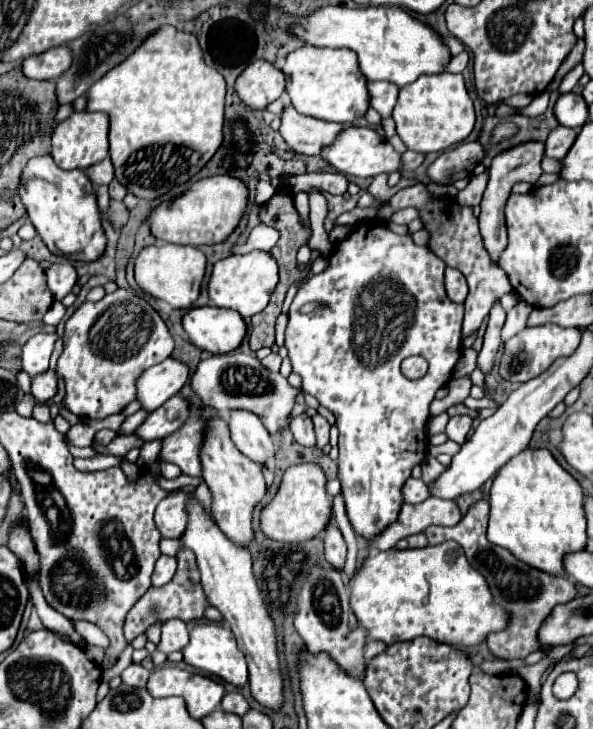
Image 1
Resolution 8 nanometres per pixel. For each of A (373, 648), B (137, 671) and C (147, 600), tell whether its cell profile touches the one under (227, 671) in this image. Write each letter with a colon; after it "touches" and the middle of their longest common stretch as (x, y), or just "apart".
A: apart
B: apart
C: touches (194, 620)

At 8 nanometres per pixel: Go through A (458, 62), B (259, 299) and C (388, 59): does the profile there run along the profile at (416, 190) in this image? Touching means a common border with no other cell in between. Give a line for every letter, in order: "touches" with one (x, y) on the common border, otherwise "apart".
A: apart
B: apart
C: apart

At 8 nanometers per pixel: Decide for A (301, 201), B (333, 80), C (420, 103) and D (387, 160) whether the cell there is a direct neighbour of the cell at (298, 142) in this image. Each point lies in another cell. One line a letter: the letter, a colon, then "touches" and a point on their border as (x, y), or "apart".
A: apart
B: touches (314, 116)
C: apart
D: touches (331, 141)

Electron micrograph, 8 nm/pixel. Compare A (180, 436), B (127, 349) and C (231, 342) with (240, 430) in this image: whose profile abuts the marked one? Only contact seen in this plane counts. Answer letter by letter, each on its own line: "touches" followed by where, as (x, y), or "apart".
A: apart
B: apart
C: apart

